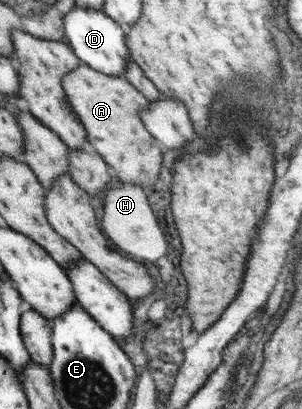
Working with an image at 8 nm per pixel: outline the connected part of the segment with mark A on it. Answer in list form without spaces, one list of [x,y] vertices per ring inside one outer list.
[[[82,62],[78,68],[67,72],[61,83],[71,107],[86,129],[88,142],[94,146],[106,164],[110,164],[110,168],[114,168],[120,182],[130,183],[140,188],[152,187],[160,172],[164,149],[148,133],[141,119],[140,114],[145,111],[149,100],[126,77],[104,74]]]

